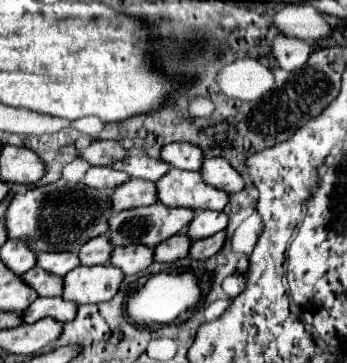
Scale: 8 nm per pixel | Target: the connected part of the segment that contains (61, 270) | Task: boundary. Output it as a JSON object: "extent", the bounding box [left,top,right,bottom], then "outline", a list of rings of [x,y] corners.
{"extent":[37,253,79,275],"outline":[[[41,253],[37,255],[37,267],[53,273],[53,275],[67,275],[71,269],[79,265],[79,257],[75,253]]]}

